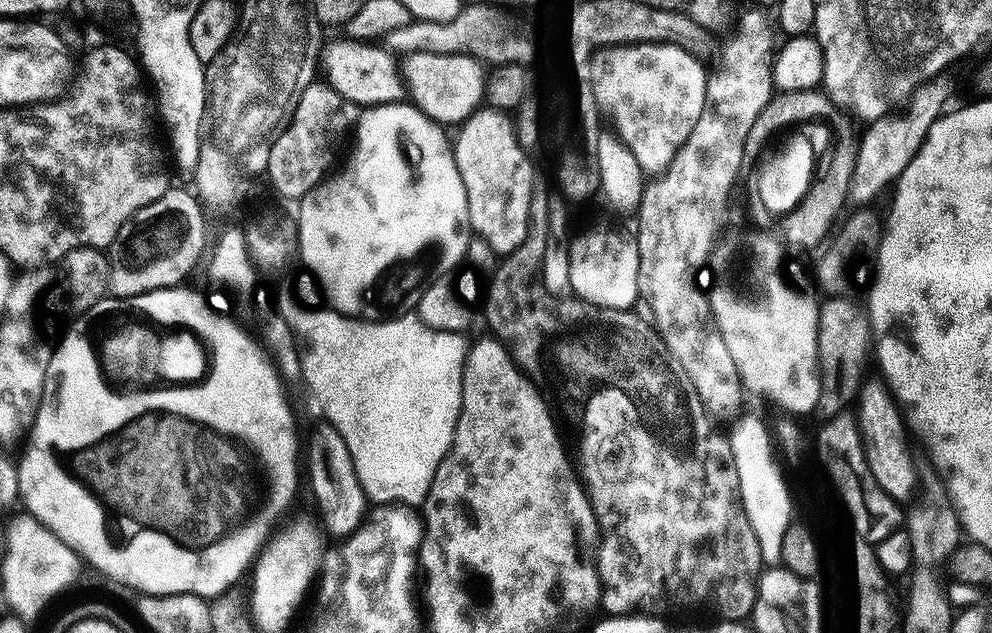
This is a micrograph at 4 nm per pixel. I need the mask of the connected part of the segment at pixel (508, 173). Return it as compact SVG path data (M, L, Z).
M481 106L455 132L452 154L466 192L467 227L490 242L498 254L513 252L526 238L534 179L529 153L516 137L516 125L499 108Z

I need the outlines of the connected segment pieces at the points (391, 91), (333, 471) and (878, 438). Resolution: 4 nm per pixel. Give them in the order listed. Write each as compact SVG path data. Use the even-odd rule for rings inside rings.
M347 38L332 40L322 48L322 76L330 87L338 90L342 98L357 106L373 104L399 104L405 99L404 77L393 53L382 46L374 47L368 42L353 42Z
M327 422L321 425L306 440L306 480L307 483L308 480L312 483L312 496L316 499L317 510L320 511L319 523L322 528L324 523L323 531L328 531L332 536L347 538L364 523L370 501L358 482L354 458L350 458L350 450L346 450L342 434L338 434L338 430Z
M865 383L858 393L858 423L862 439L866 445L868 465L882 490L898 502L905 502L918 492L918 481L912 455L913 441L908 441L908 432L904 429L901 409L891 391L883 383ZM897 408L897 409L896 409ZM900 411L900 412L899 412Z

